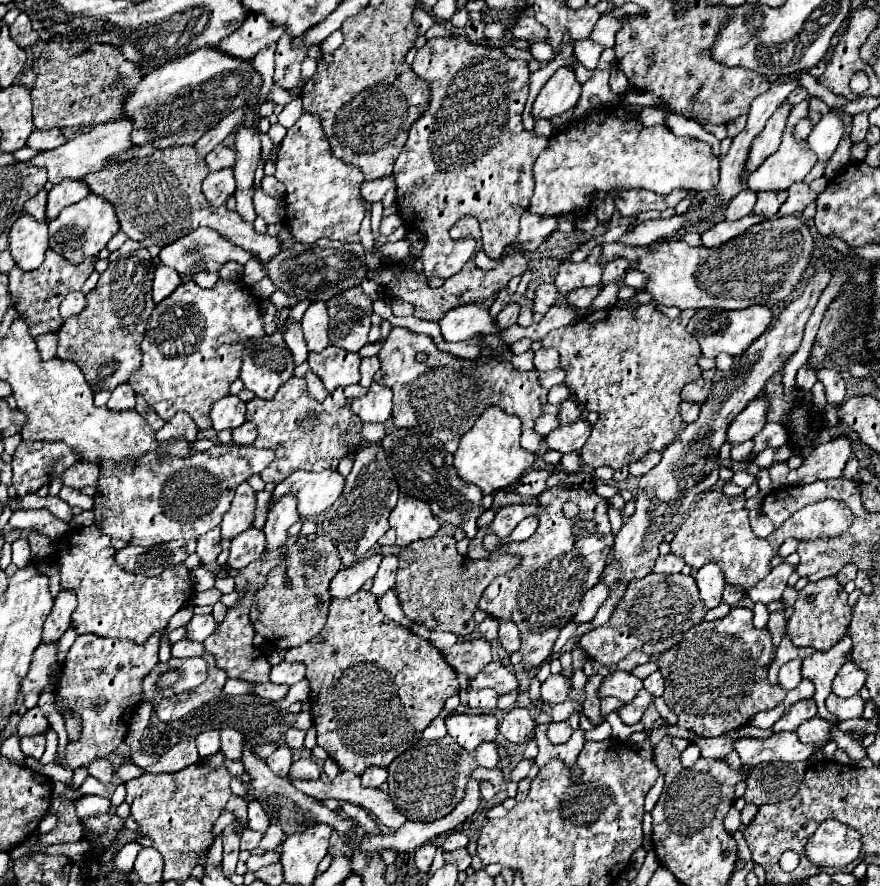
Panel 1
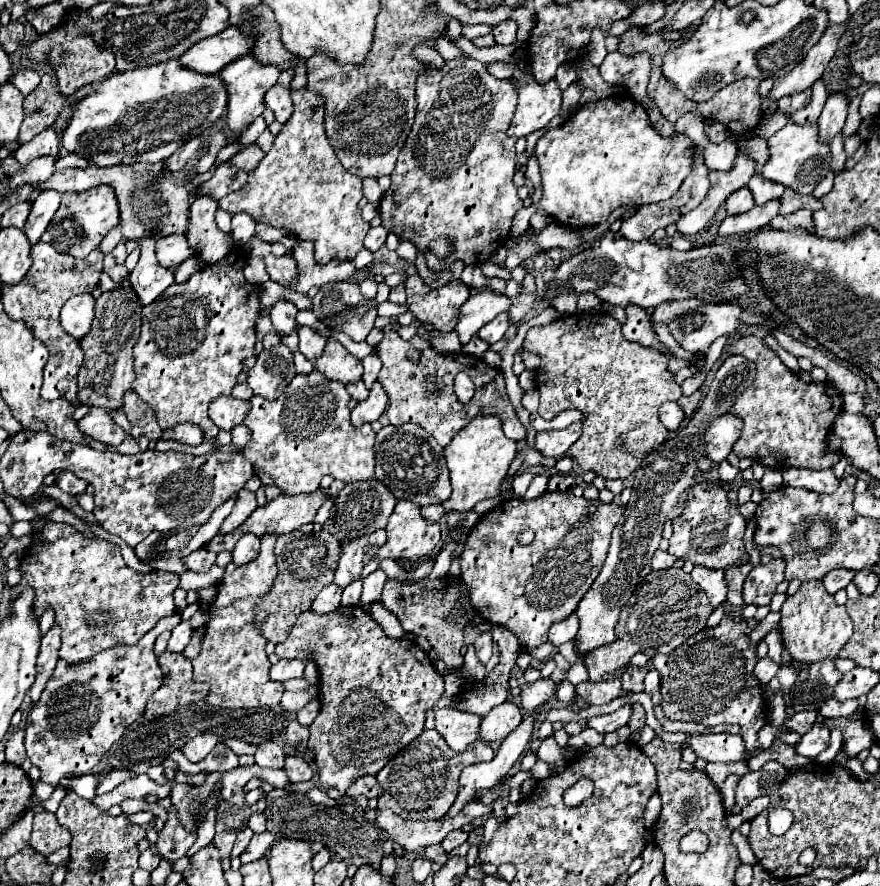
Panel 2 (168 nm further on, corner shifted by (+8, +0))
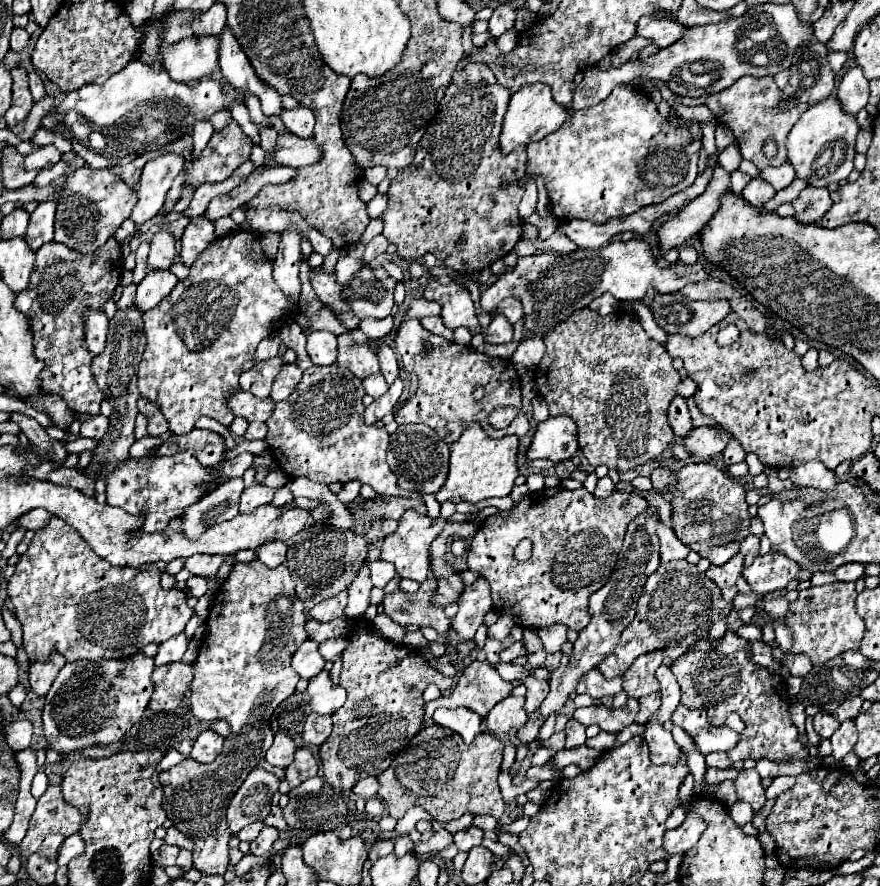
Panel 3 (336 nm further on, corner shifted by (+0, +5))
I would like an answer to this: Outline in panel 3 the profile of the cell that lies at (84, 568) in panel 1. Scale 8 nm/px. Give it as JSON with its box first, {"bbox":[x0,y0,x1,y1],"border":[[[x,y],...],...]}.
{"bbox":[7,516,191,662],"border":[[[53,516],[43,530],[35,532],[27,552],[19,558],[15,574],[7,584],[7,596],[23,626],[23,648],[31,660],[47,660],[53,646],[67,658],[67,662],[109,660],[135,654],[149,642],[161,644],[171,636],[177,636],[189,622],[191,608],[187,606],[187,594],[177,588],[165,590],[159,580],[161,574],[155,564],[145,564],[141,568],[109,566],[105,558],[97,558],[97,554],[89,550],[89,544],[81,542],[77,530]]]}

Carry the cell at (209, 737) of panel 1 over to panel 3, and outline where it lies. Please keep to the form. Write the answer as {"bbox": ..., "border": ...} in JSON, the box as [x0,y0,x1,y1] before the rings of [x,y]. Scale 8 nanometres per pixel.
{"bbox":[191,730,223,764],"border":[[[205,730],[197,736],[191,750],[191,758],[201,764],[209,764],[221,754],[221,746],[223,746],[223,736],[219,736],[213,730]]]}

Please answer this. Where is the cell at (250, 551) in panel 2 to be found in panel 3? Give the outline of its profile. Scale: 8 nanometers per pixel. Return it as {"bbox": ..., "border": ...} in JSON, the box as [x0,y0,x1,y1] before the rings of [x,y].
{"bbox":[255,540,287,568],"border":[[[269,540],[261,546],[255,548],[255,556],[259,562],[263,562],[269,568],[275,568],[279,564],[285,562],[285,552],[287,552],[287,544],[281,540]]]}

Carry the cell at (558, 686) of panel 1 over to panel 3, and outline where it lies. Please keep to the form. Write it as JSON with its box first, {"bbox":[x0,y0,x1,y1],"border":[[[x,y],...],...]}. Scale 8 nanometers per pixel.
{"bbox":[523,676,549,714],"border":[[[527,676],[523,680],[523,684],[527,686],[525,710],[531,714],[533,710],[537,710],[537,706],[541,706],[541,702],[545,700],[545,696],[549,694],[549,682],[547,680],[537,680],[533,676]]]}

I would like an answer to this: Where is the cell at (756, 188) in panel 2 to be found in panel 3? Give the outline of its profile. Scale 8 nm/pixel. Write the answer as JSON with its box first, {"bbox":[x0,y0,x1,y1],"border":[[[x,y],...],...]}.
{"bbox":[759,162,795,190],"border":[[[785,162],[781,166],[769,166],[763,168],[759,174],[765,182],[769,182],[775,190],[783,190],[785,186],[789,186],[795,180],[795,172],[791,170],[791,166]]]}

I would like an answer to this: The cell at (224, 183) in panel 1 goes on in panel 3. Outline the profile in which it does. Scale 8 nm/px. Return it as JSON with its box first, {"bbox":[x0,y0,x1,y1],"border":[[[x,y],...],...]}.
{"bbox":[181,214,215,266],"border":[[[205,214],[191,218],[183,236],[181,236],[181,262],[191,266],[211,242],[215,242],[215,222],[209,220]]]}

